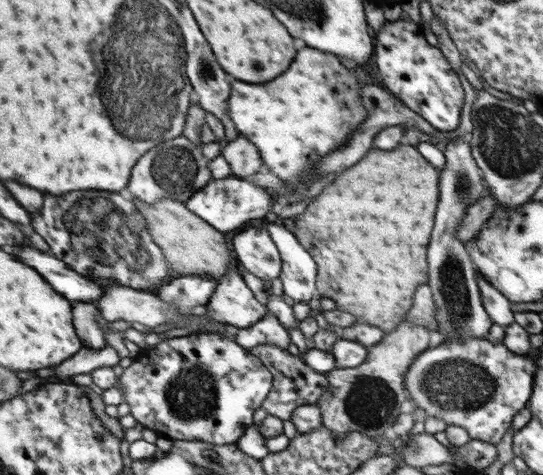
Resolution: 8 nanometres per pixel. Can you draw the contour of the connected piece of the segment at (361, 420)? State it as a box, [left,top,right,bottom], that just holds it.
[316,320,431,439]

